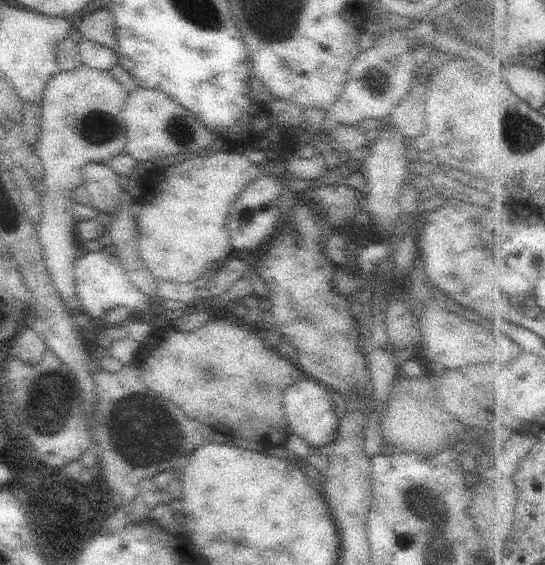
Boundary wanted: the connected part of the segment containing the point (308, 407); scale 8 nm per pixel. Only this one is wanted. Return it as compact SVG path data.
M313 378L301 379L286 390L284 398L284 415L287 417L290 432L303 439L307 446L315 450L335 442L340 420L326 386Z

